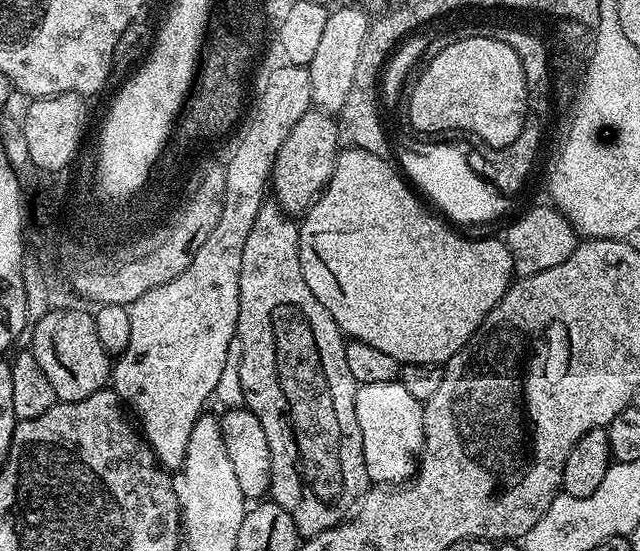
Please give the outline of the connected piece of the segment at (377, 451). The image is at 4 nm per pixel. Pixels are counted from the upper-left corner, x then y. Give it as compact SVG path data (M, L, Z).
M397 383L359 386L356 393L356 421L364 441L364 465L374 485L401 485L415 478L424 445L423 404Z

